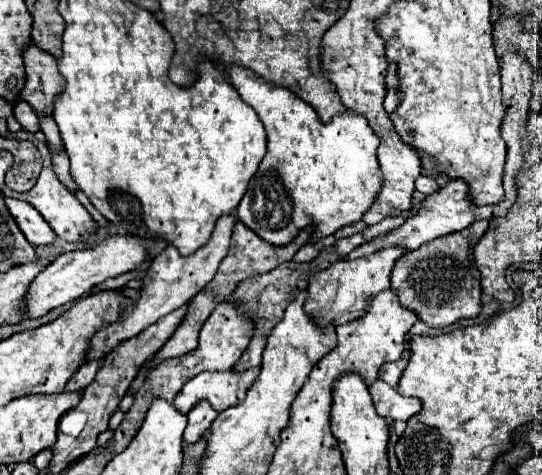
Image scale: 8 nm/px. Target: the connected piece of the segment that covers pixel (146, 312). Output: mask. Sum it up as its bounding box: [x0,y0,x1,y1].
[89,213,237,359]

